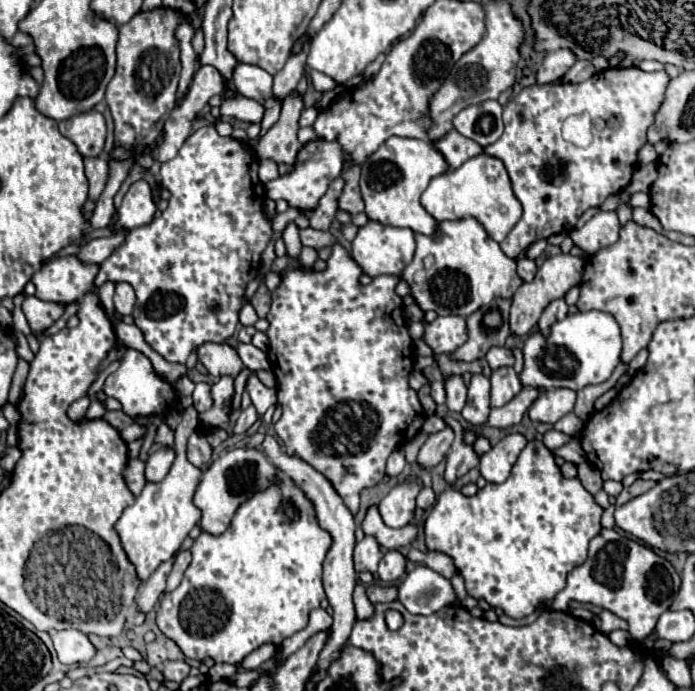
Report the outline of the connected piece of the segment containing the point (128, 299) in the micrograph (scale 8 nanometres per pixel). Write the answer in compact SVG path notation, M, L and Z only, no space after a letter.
M117 283L115 287L115 309L119 315L131 315L135 309L135 291L129 283Z

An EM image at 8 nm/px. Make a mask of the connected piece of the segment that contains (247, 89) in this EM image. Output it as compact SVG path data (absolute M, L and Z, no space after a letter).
M237 65L233 73L233 83L243 97L255 99L265 107L261 119L261 135L279 119L281 101L273 95L273 77L255 65Z

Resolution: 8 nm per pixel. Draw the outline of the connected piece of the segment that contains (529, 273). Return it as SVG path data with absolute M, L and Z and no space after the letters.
M523 257L523 259L517 261L517 273L519 273L519 277L521 277L523 281L533 281L535 271L537 271L537 265L535 265L533 259Z

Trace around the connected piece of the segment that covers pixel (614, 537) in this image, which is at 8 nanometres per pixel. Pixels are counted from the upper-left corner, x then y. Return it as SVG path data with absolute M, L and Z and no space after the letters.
M601 529L599 535L589 541L587 561L569 573L567 587L555 595L551 607L555 611L567 611L567 601L597 605L625 619L629 623L631 637L639 641L653 631L657 617L669 609L679 583L679 575L665 557L617 533L615 529Z

